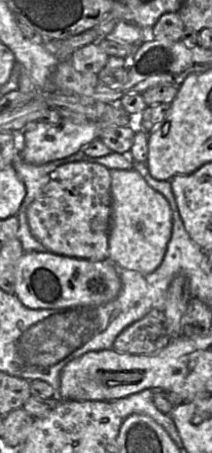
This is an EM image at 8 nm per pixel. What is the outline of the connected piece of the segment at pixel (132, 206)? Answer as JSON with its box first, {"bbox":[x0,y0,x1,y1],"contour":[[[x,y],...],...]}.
{"bbox":[108,170,172,274],"contour":[[[136,170],[109,171],[111,217],[108,259],[119,269],[142,274],[152,273],[162,263],[172,234],[172,210],[169,202],[161,193],[151,188]]]}

